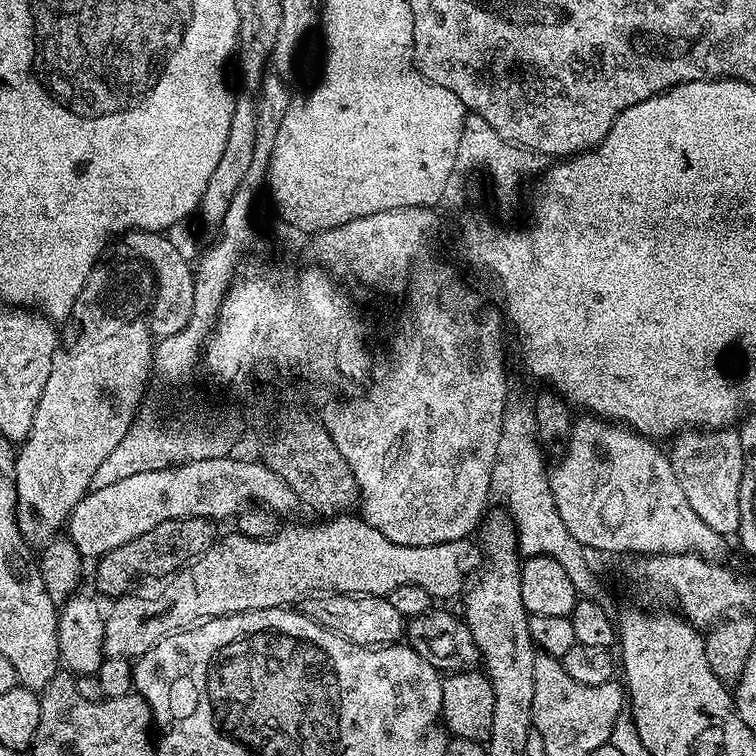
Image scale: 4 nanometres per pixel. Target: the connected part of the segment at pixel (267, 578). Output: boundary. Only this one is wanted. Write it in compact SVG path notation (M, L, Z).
M341 514L325 519L324 524L288 524L286 523L267 540L255 540L252 537L232 534L225 538L217 539L212 547L208 548L196 557L191 564L185 564L178 571L167 577L165 588L157 590L153 596L136 596L137 594L129 594L126 596L117 596L111 601L112 609L107 609L106 615L103 617L104 631L102 633L102 652L104 656L122 656L125 658L139 658L145 656L152 647L157 644L162 638L166 638L170 634L180 632L184 628L191 628L193 624L199 624L205 618L213 616L233 616L236 612L253 612L254 610L266 610L267 608L283 608L292 606L297 602L303 601L305 598L315 596L317 594L333 594L342 592L350 596L383 596L387 597L394 590L398 590L398 586L422 586L422 590L426 590L426 594L430 594L437 601L448 600L451 596L459 597L465 591L466 581L469 579L468 571L475 566L476 563L481 563L482 556L476 553L475 548L468 540L455 540L454 542L442 542L434 546L398 546L394 542L390 542L390 538L386 538L378 530L374 530L374 526L370 526L365 520L356 514Z

